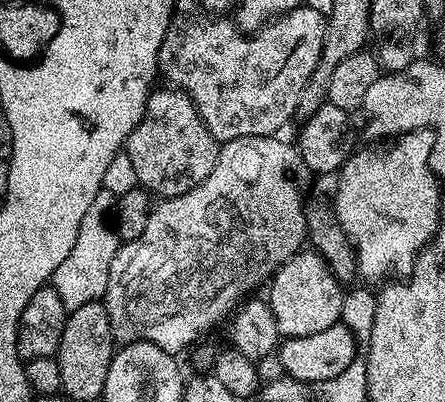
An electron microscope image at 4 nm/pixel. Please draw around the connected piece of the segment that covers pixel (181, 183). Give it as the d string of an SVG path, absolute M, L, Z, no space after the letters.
M152 90L147 98L147 112L127 139L125 152L133 161L138 186L150 191L152 196L172 199L193 189L213 173L221 144L209 133L187 92L167 90L171 91Z

